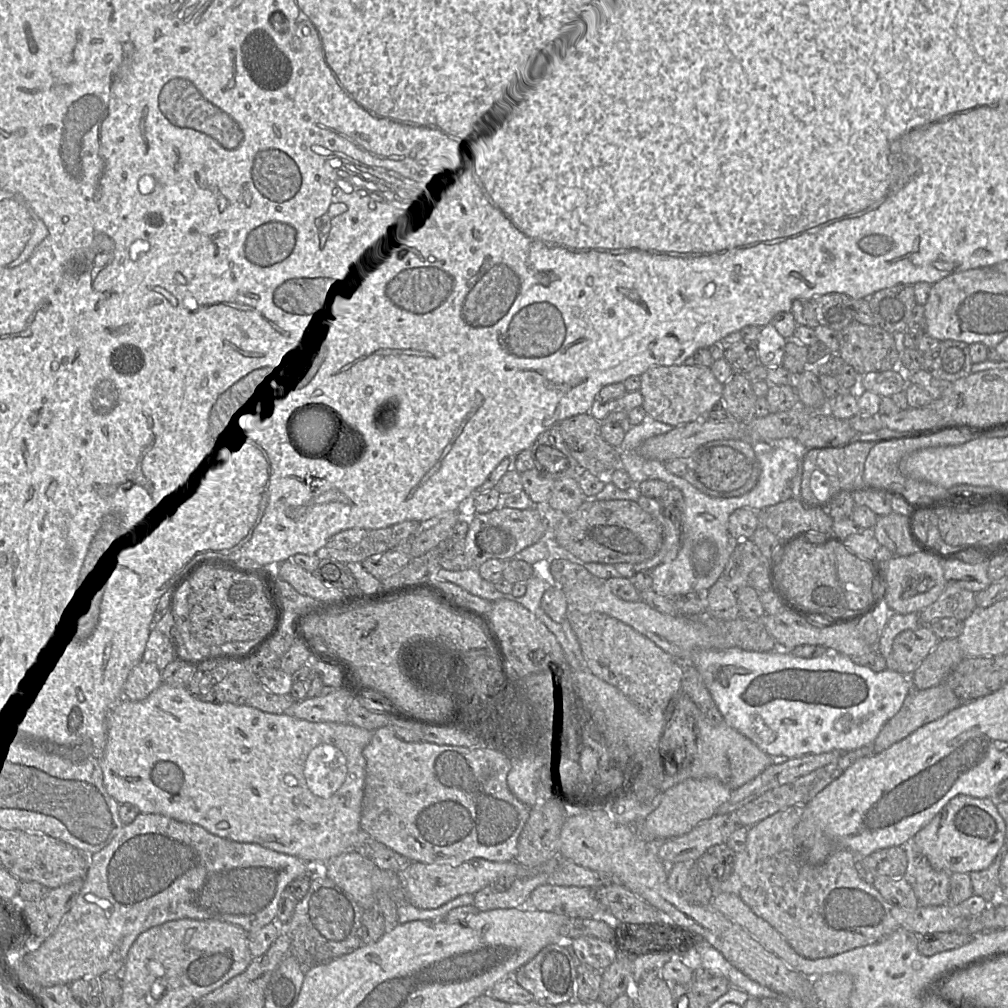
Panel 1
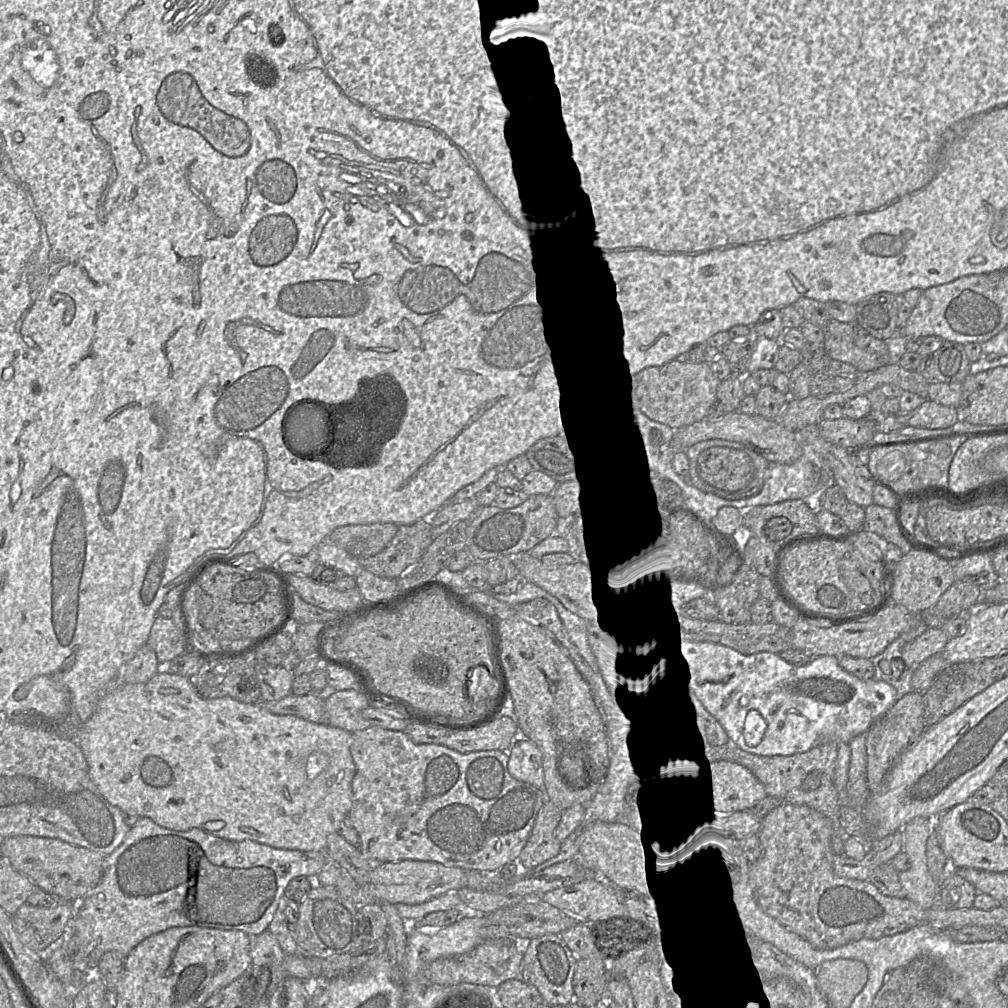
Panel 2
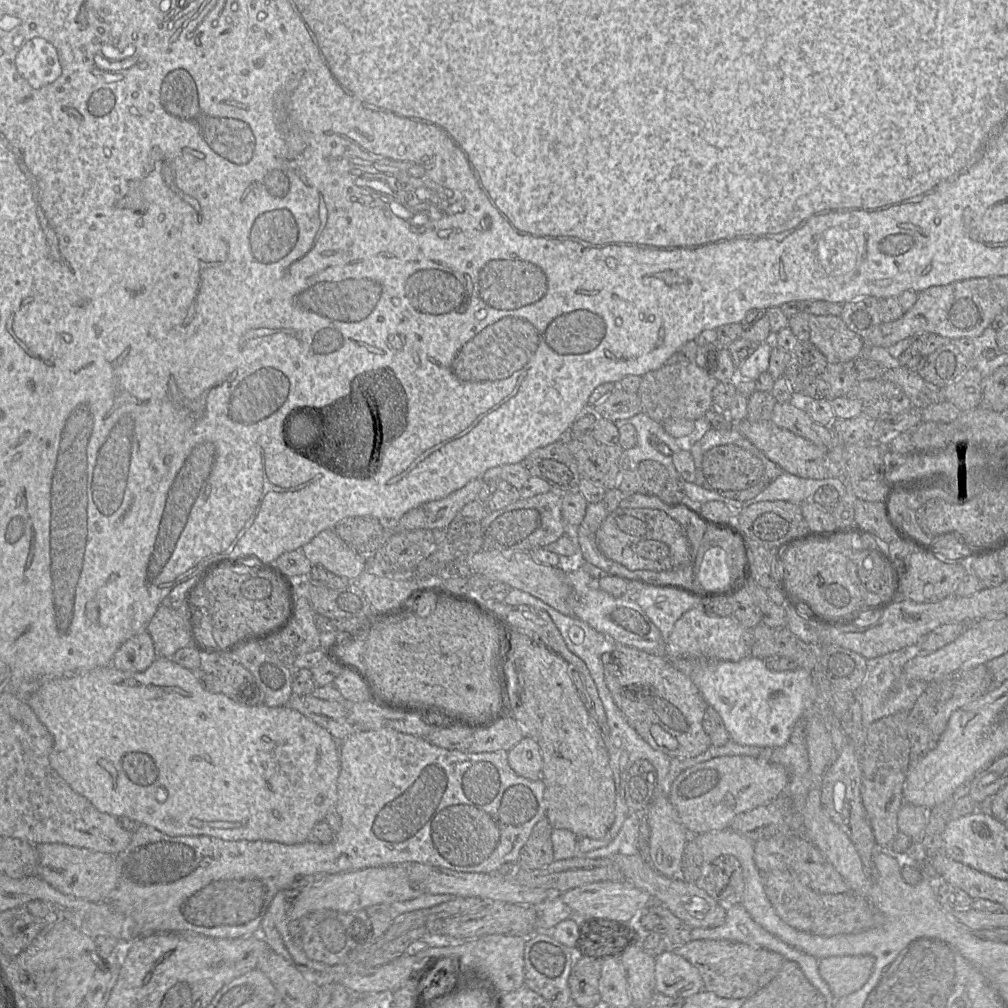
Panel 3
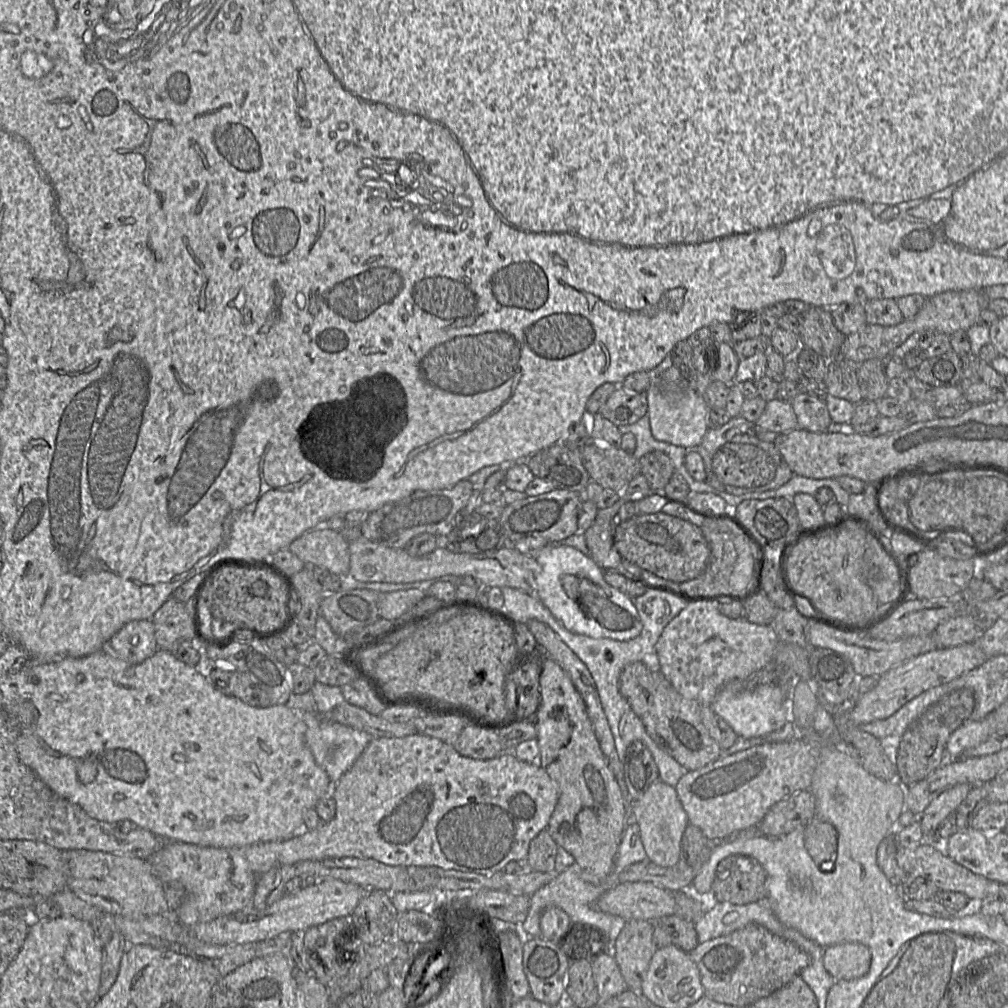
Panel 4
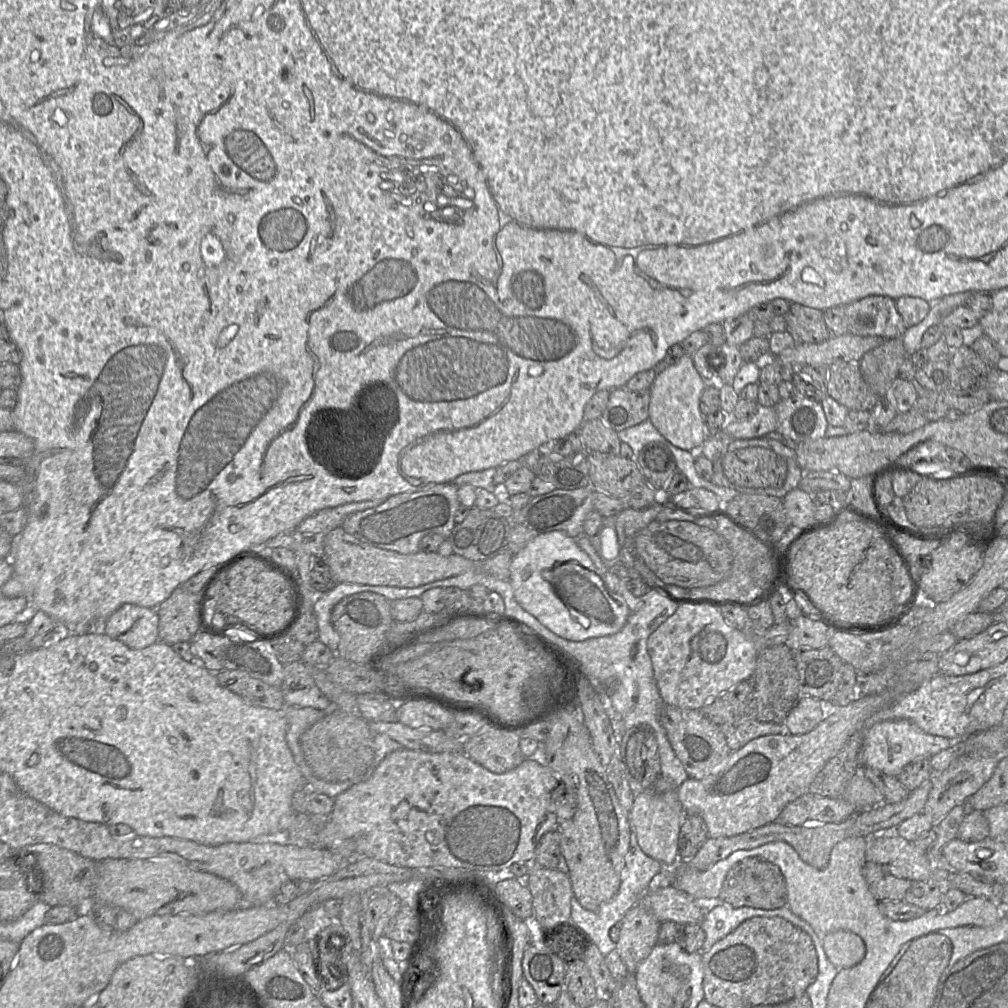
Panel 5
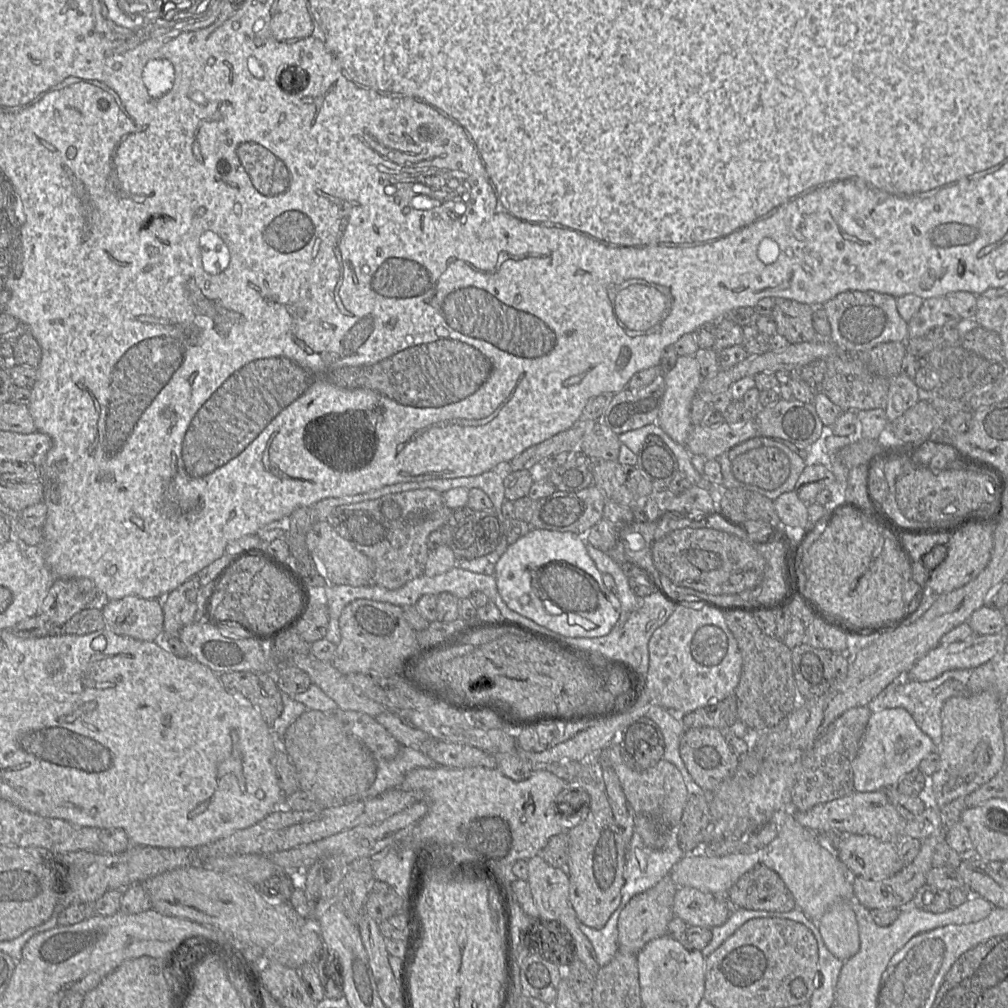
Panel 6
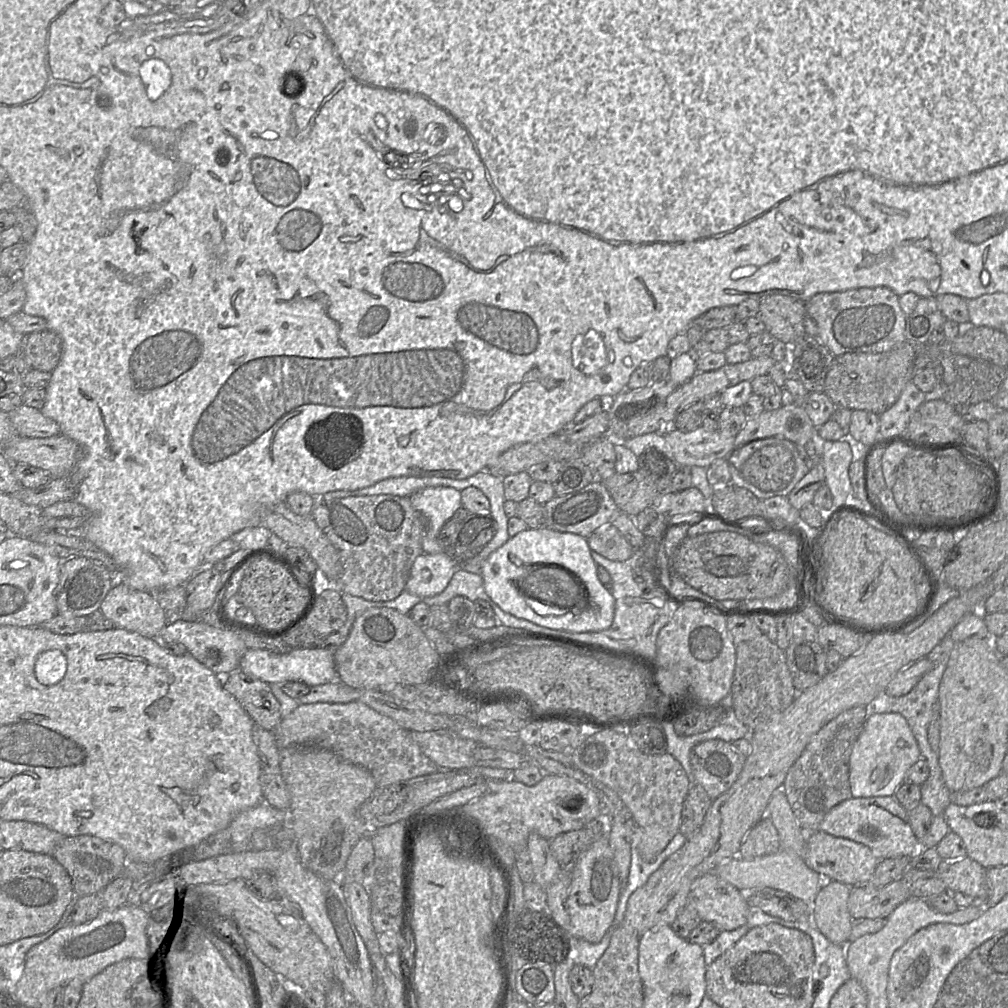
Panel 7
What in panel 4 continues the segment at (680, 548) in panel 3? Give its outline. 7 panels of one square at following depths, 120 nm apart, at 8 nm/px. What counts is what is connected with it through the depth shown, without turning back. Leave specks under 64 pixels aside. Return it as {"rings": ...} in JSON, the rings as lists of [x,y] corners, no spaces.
{"rings":[[[662,511],[633,516],[618,524],[614,531],[614,545],[622,558],[676,583],[700,576],[706,570],[711,554],[700,527]]]}

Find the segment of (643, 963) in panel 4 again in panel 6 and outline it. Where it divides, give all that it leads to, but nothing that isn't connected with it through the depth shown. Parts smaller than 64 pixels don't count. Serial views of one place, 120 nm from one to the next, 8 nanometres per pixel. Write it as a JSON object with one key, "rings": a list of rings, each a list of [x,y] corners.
{"rings":[[[670,875],[663,877],[656,885],[637,894],[623,908],[618,919],[618,949],[620,952],[637,954],[648,942],[666,934],[673,919],[674,898],[678,890]]]}

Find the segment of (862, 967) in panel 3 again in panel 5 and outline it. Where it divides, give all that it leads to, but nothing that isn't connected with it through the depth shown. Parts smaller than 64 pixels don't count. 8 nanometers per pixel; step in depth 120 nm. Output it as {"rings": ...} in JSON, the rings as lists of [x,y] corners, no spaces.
{"rings":[[[837,930],[822,937],[824,951],[829,961],[838,969],[851,968],[866,955],[863,939],[849,930]]]}

